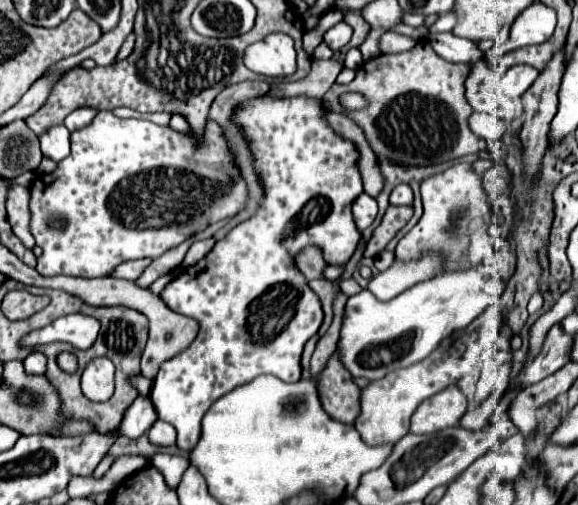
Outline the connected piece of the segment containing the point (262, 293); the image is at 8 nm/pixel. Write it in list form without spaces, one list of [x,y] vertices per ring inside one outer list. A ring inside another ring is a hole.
[[[256,96],[244,100],[244,104],[234,110],[232,122],[246,138],[254,160],[254,170],[262,178],[264,196],[260,208],[252,218],[234,226],[226,238],[216,242],[200,262],[176,276],[160,292],[160,298],[170,310],[194,318],[200,324],[200,330],[184,352],[160,366],[148,394],[152,402],[146,396],[138,396],[128,406],[118,426],[120,436],[142,436],[156,422],[158,414],[160,420],[170,422],[176,428],[176,446],[180,450],[192,450],[200,440],[200,422],[204,414],[220,396],[252,382],[262,374],[272,374],[284,382],[300,380],[302,348],[308,338],[318,332],[324,314],[322,308],[316,308],[316,296],[310,292],[308,280],[296,266],[296,254],[306,246],[318,246],[322,250],[322,258],[328,264],[346,264],[360,242],[360,232],[352,220],[352,202],[362,194],[362,176],[358,170],[360,154],[350,140],[342,138],[330,128],[322,100],[310,96]],[[308,304],[314,306],[310,312],[298,310],[308,308]]]

